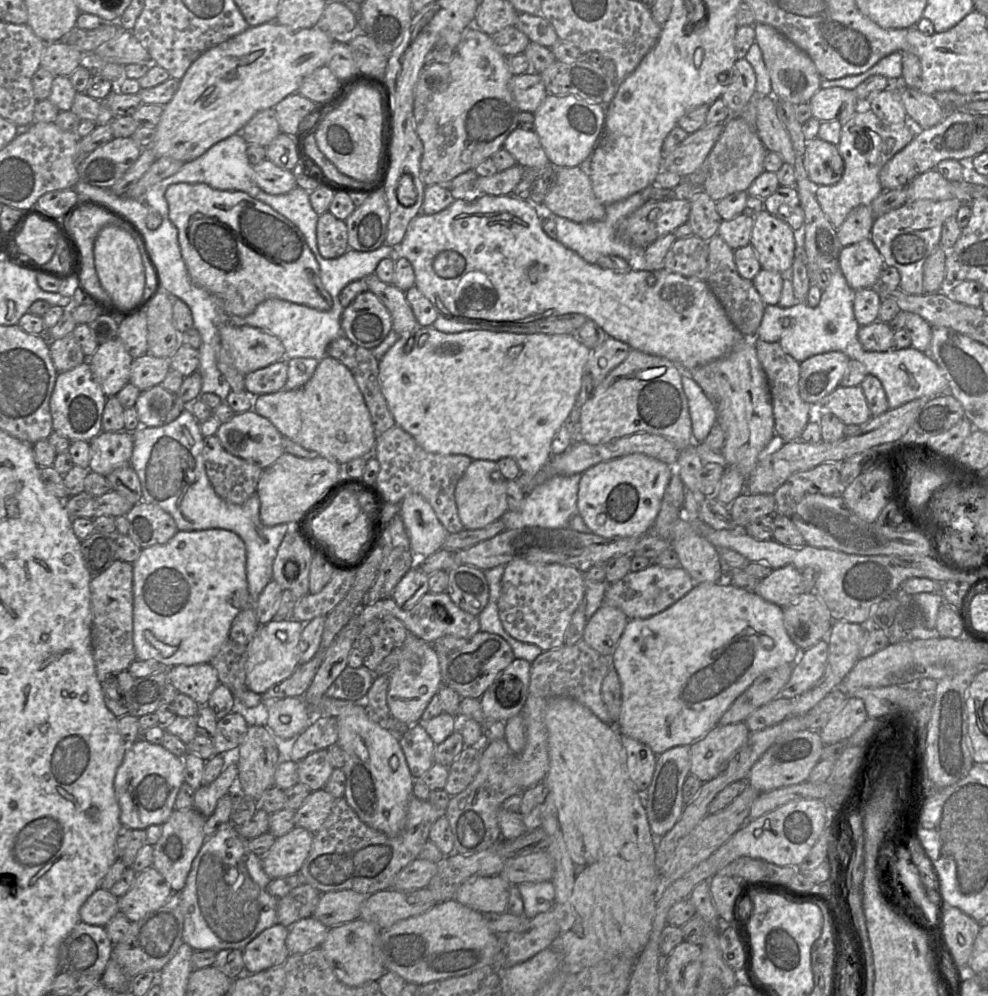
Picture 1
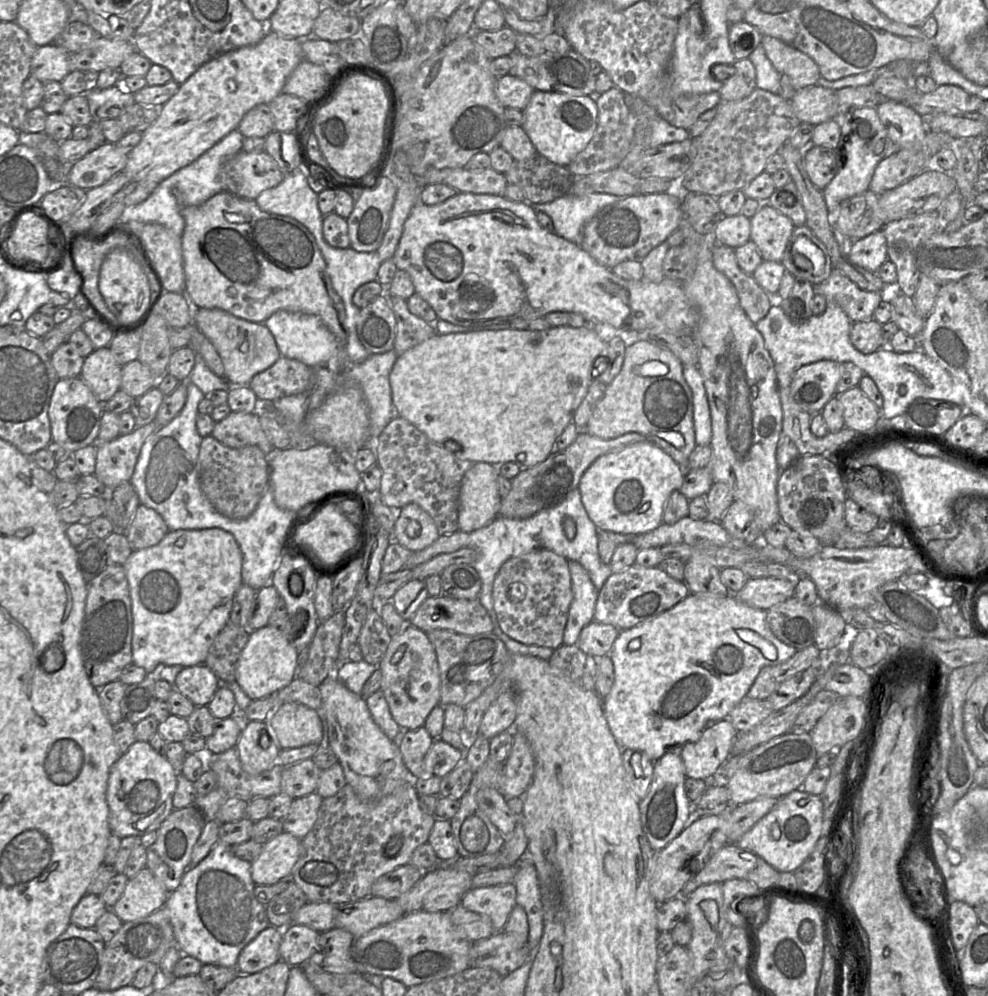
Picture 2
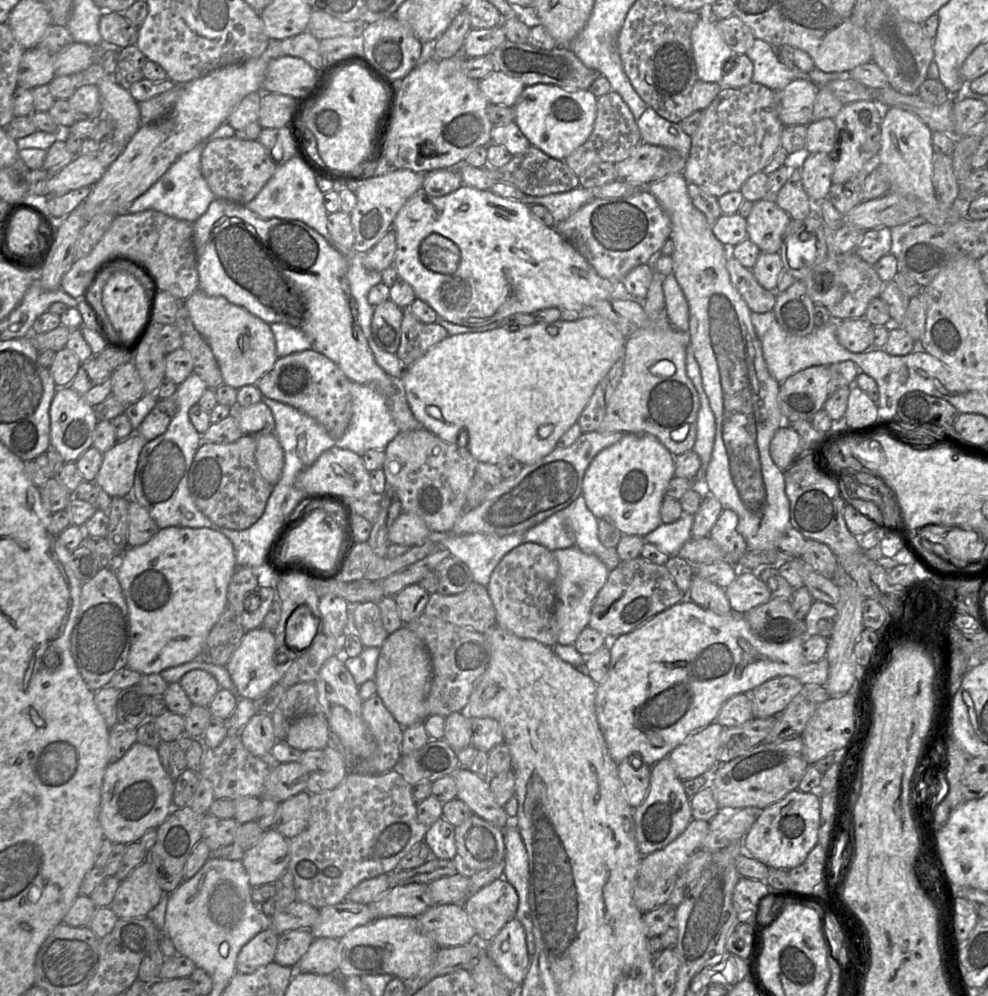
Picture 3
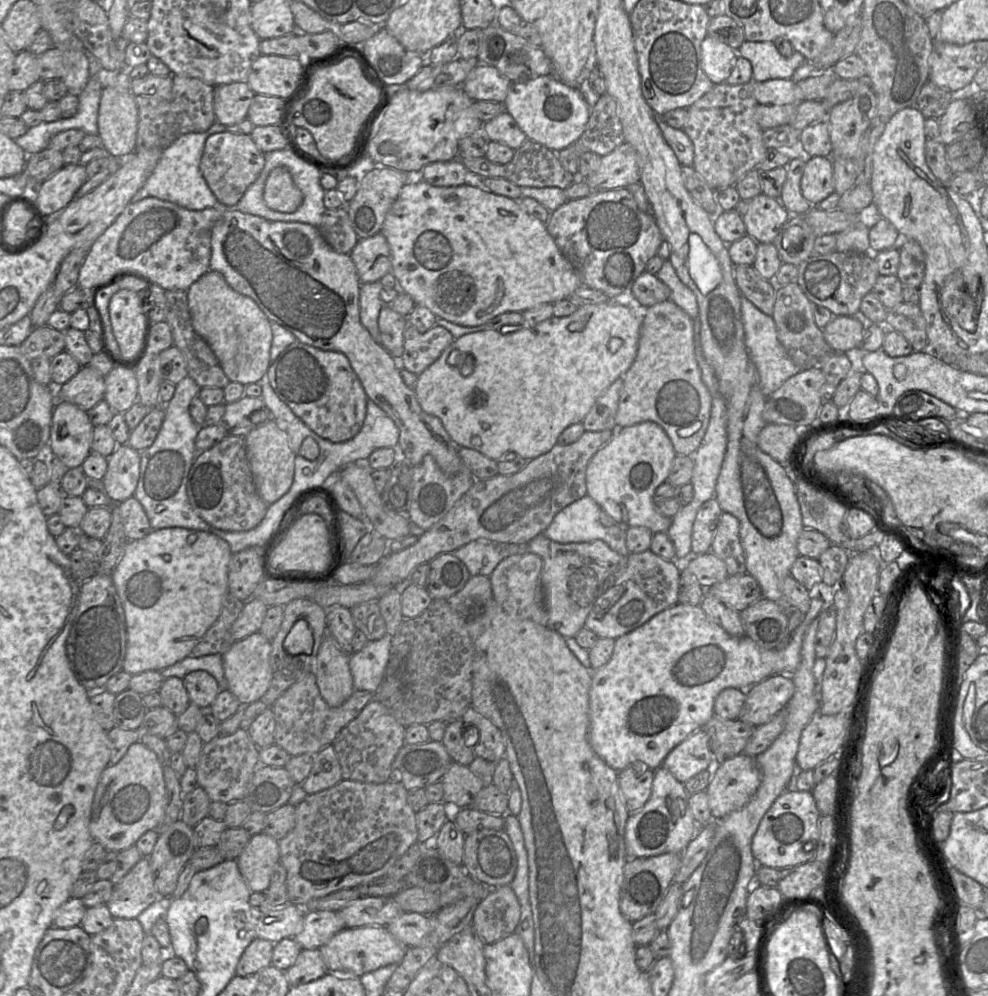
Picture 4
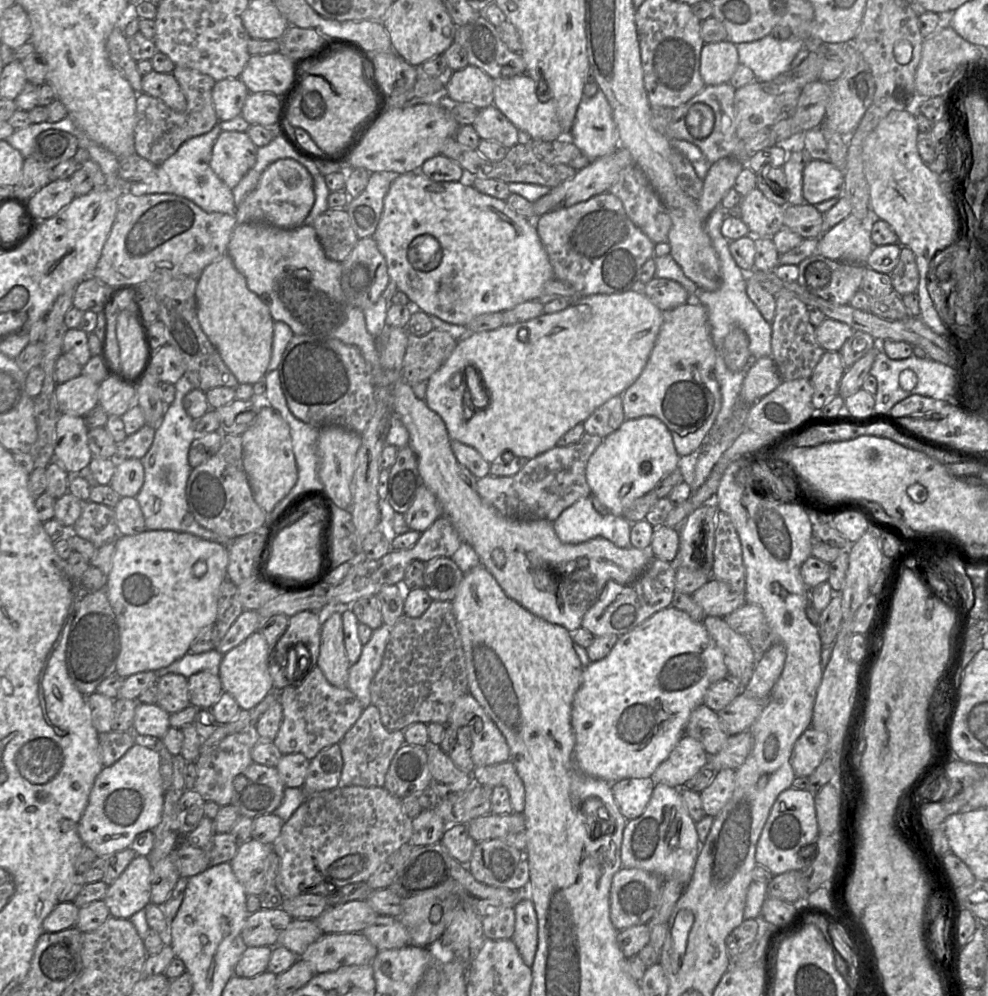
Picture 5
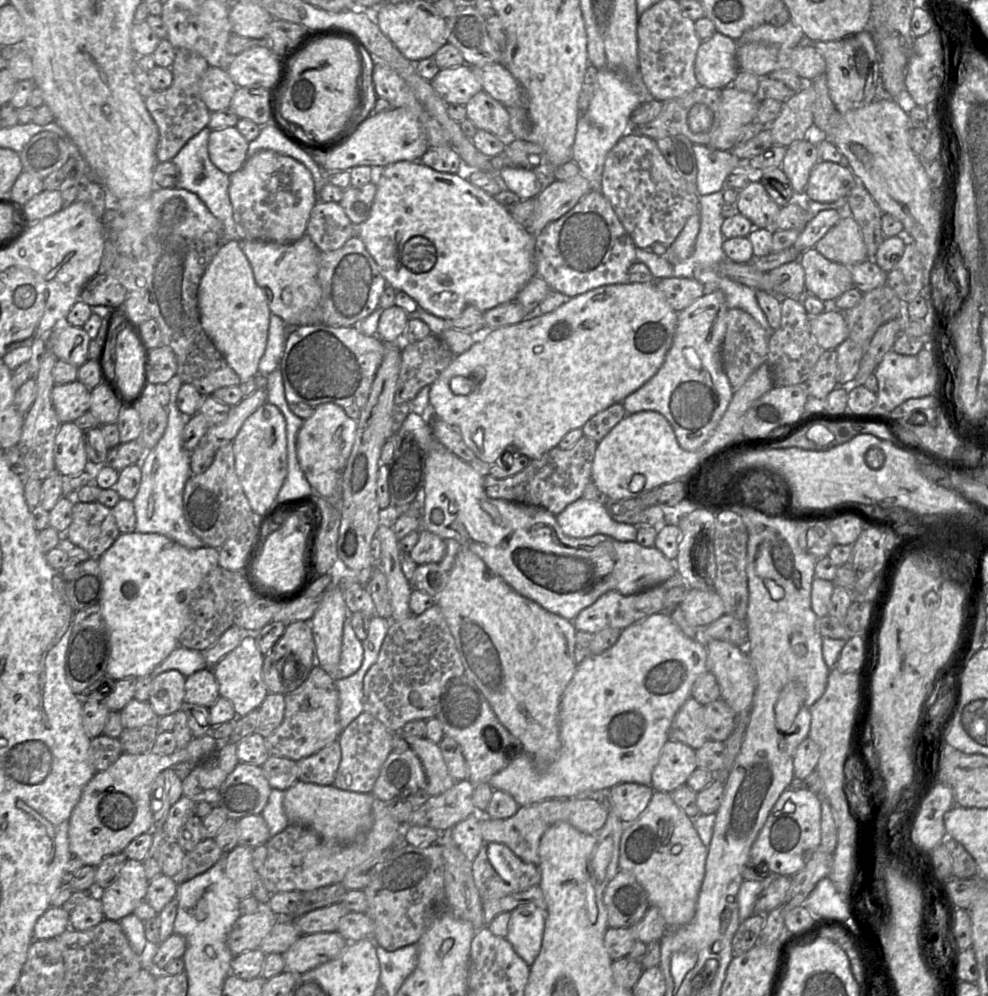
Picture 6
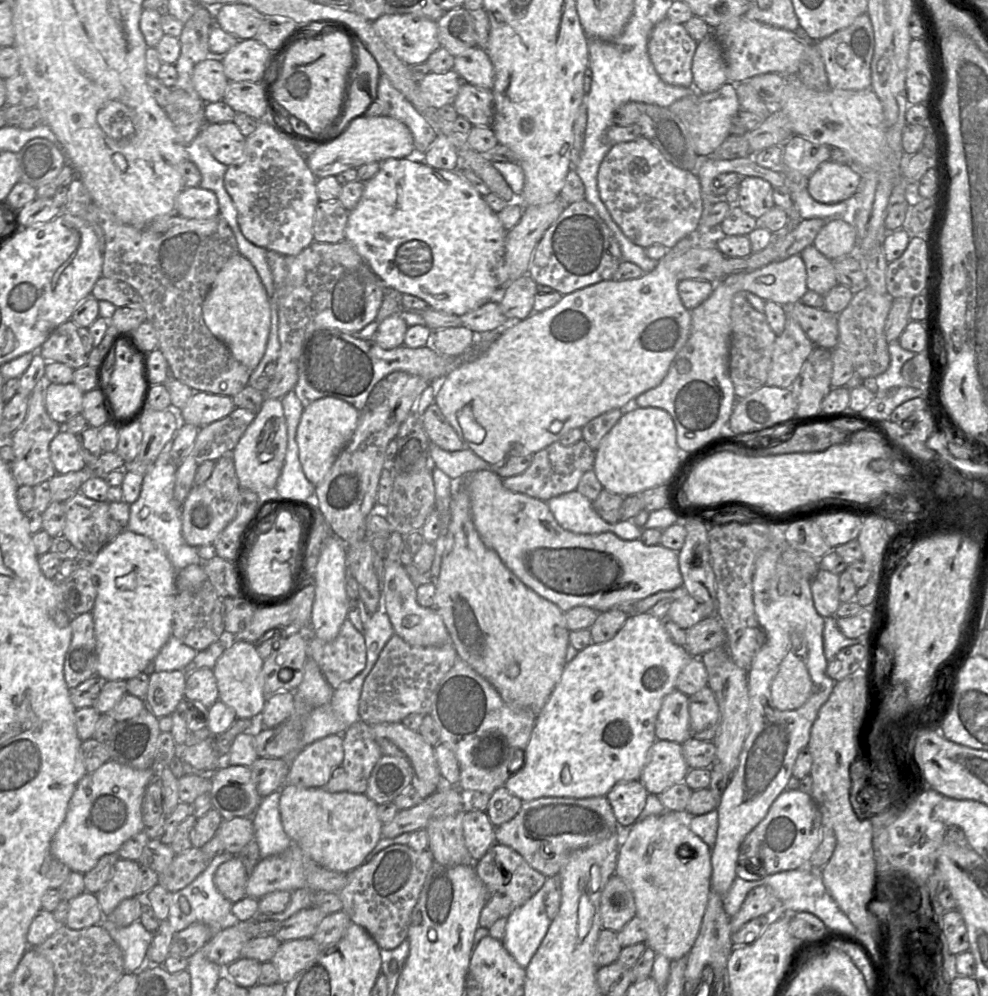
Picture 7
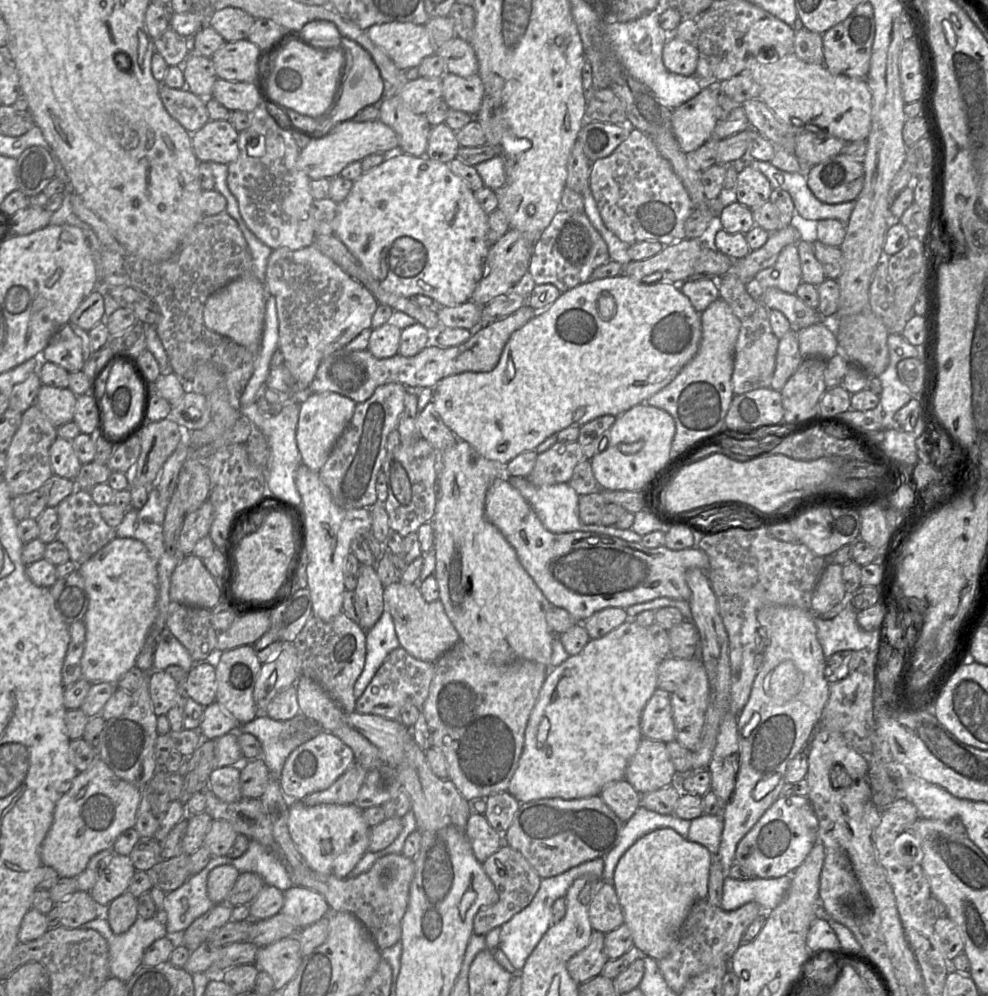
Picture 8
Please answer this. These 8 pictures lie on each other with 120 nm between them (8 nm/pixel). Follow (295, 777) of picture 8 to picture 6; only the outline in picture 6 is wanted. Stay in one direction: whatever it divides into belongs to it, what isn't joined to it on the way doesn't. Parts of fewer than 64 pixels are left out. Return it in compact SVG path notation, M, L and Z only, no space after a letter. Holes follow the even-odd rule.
M336 740L318 752L297 761L298 780L318 785L331 785L341 760L341 748Z

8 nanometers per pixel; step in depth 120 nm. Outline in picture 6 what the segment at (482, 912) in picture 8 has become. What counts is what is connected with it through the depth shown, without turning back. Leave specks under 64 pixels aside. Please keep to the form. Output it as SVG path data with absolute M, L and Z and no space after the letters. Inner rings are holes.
M483 842L472 861L472 874L482 903L524 891L531 886L538 885L541 879L537 865L524 862L506 845L497 842Z

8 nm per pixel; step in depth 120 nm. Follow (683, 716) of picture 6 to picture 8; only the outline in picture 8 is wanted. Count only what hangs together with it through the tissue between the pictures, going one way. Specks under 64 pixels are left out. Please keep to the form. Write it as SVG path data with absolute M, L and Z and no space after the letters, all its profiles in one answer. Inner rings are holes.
M657 688L648 700L640 719L643 737L664 743L676 739L670 694Z

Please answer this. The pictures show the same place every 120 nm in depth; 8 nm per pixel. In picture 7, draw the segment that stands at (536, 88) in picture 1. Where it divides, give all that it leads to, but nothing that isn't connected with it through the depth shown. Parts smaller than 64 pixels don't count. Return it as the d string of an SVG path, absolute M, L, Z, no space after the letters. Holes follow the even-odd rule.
M453 69L444 73L432 73L419 82L420 91L431 106L441 108L453 104L463 79Z

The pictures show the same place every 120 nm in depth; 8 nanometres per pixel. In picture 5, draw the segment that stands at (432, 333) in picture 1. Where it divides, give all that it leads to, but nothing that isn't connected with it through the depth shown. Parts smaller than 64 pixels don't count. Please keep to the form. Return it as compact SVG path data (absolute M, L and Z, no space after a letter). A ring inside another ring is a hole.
M637 289L579 297L564 310L473 333L458 340L448 359L427 380L425 402L444 421L450 440L473 447L490 464L507 454L532 459L556 446L563 434L611 397L622 396L635 382L654 347L663 315ZM456 373L465 375L465 385L452 388L450 379Z

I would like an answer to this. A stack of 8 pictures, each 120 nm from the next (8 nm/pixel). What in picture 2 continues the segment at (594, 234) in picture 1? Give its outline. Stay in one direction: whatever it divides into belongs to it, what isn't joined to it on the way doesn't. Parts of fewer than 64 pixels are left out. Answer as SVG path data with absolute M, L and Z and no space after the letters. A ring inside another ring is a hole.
M567 193L547 203L531 204L537 212L546 213L553 222L554 232L580 245L586 223L600 210L621 198L608 193L574 196Z

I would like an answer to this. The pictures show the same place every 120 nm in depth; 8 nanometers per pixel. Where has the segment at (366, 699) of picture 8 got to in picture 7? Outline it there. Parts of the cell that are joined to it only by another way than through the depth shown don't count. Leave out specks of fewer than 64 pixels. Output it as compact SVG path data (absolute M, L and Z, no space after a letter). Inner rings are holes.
M394 634L382 649L374 667L365 678L359 700L359 718L369 725L381 723L401 723L410 714L426 715L430 713L433 694L438 683L453 667L459 658L452 639L451 643L441 646L419 647L406 643L398 635Z

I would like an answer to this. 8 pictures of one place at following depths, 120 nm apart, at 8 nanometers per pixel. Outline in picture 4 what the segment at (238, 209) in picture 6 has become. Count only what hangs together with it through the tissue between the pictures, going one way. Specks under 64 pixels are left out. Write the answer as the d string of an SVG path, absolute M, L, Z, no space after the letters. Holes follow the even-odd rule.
M284 166L274 168L267 177L263 199L274 211L291 213L303 202L303 194L295 185L289 170Z

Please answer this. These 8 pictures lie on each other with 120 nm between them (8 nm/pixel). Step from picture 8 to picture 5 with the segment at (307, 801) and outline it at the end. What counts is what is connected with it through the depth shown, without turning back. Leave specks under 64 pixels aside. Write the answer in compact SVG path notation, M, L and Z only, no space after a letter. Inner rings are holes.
M370 704L340 740L343 768L339 787L383 787L385 776L395 753L405 743L403 731L389 731L381 722L378 708Z

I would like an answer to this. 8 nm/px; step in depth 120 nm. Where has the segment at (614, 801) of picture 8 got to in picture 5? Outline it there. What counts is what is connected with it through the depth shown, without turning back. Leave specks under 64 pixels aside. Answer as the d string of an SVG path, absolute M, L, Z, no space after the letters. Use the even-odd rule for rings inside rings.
M624 778L612 783L612 793L626 820L639 817L650 801L655 782L648 778Z

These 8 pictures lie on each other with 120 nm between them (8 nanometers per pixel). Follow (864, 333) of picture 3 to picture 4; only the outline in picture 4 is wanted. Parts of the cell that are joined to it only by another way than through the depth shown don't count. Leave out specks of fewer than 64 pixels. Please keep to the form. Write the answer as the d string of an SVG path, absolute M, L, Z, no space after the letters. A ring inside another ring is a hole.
M834 316L822 329L823 337L833 352L855 352L864 336L867 323L862 317Z

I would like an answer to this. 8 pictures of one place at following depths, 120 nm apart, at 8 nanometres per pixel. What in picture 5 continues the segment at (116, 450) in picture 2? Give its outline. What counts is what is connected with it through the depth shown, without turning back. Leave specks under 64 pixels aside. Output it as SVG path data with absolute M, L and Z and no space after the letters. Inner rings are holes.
M138 458L115 459L115 472L109 485L121 497L136 497L144 483L144 467Z

